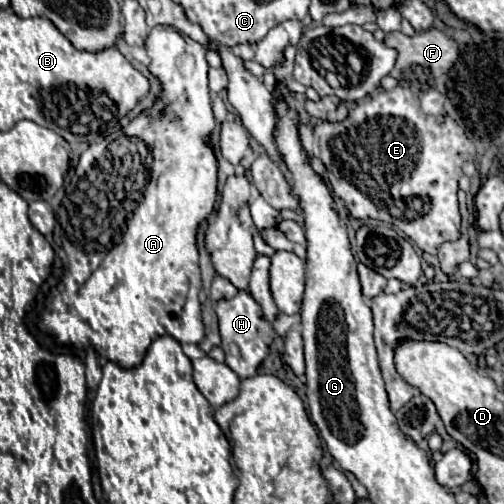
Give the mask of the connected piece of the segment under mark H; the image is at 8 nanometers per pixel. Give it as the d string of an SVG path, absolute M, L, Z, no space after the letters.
M238 291L232 299L218 301L216 303L216 315L218 315L218 323L220 323L222 349L226 353L226 365L240 379L256 375L256 367L268 355L268 347L270 347L272 339L276 337L274 327L262 319L262 311L248 291Z

